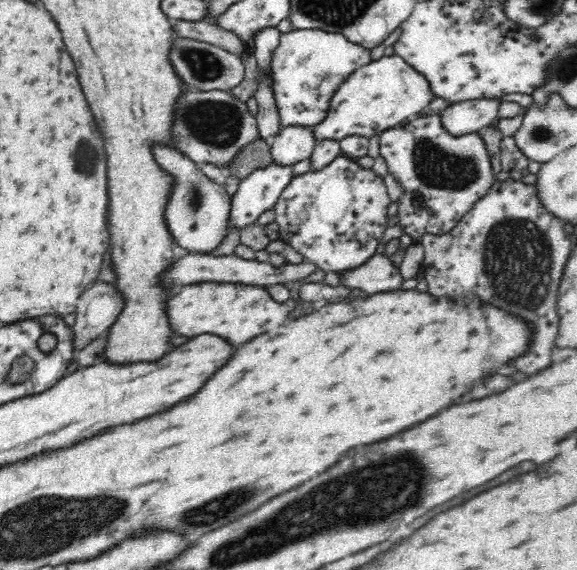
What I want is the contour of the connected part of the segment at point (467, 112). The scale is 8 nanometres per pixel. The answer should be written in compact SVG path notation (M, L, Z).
M470 99L449 104L438 111L441 125L453 137L476 133L497 118L498 99Z

